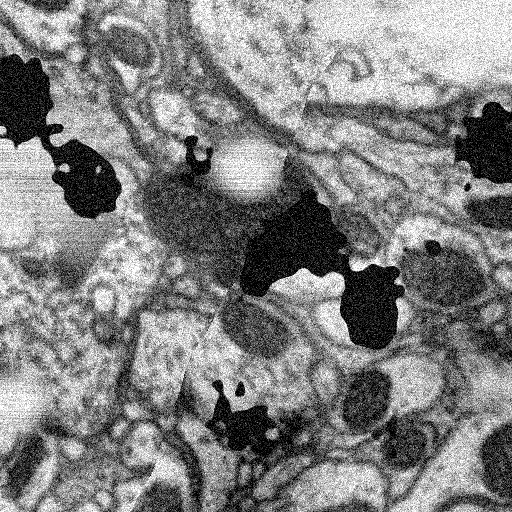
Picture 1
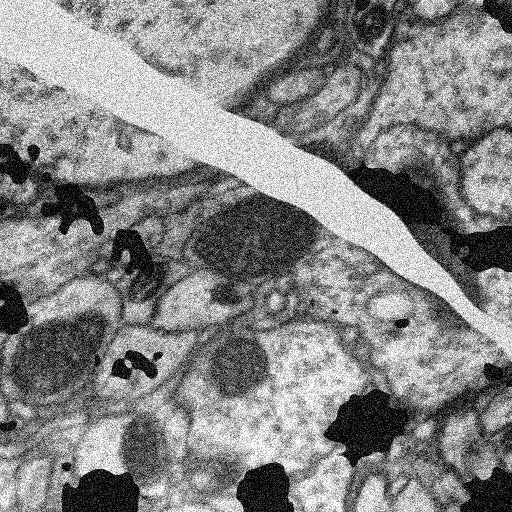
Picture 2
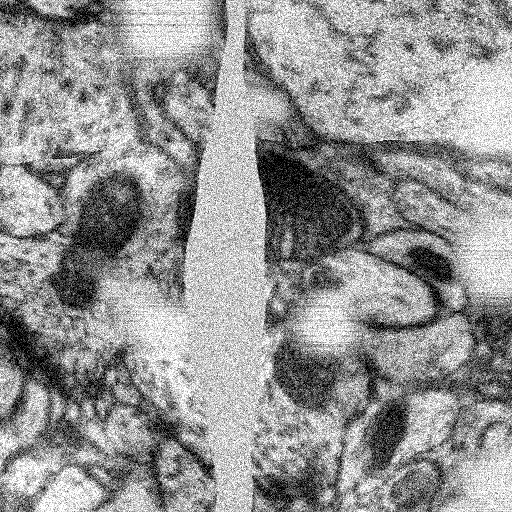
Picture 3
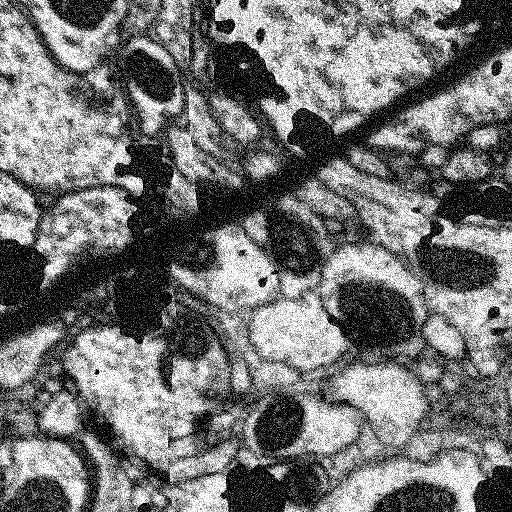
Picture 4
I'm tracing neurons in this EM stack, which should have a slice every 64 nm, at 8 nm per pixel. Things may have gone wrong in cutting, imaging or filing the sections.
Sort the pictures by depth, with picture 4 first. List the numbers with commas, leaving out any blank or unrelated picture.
4, 1, 2, 3

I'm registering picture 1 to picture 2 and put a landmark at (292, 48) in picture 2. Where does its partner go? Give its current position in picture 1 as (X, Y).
(226, 76)

